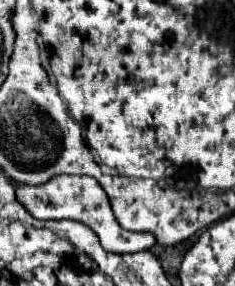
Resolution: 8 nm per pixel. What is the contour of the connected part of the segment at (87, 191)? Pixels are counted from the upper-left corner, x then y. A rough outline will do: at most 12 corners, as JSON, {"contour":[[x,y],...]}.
{"contour":[[87,175],[19,185],[35,219],[87,225],[105,251],[137,253],[151,233],[115,223],[105,191]]}

